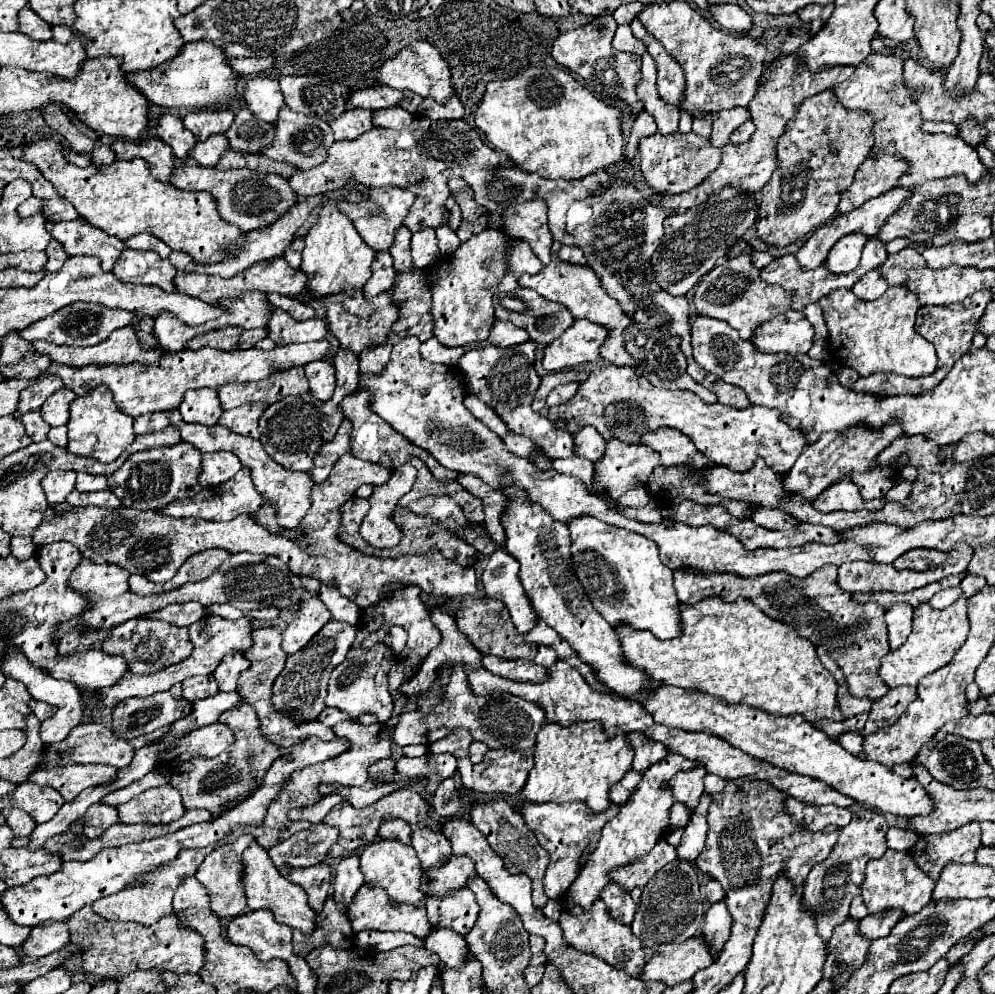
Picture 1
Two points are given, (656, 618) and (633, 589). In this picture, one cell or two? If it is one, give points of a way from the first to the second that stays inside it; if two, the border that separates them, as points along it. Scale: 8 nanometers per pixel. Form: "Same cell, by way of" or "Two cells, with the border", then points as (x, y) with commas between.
Same cell, by way of (648, 601)

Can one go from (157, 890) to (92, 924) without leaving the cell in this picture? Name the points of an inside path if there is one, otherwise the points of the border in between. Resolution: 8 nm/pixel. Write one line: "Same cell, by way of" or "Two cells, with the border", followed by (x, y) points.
Two cells, with the border (91, 906), (94, 913), (108, 921), (134, 922), (135, 924), (145, 926), (153, 925), (162, 917), (173, 914)

